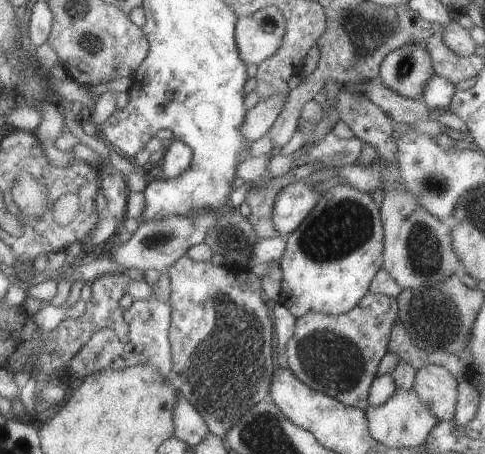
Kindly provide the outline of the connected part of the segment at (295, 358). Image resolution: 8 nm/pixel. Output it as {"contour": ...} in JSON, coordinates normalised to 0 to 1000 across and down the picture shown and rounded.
{"contour":[[[769,643],[711,694],[637,689],[614,700],[608,742],[592,769],[594,804],[645,857],[753,905],[767,890],[765,861],[784,826],[788,795],[804,775],[808,738],[823,709],[823,656]]]}

